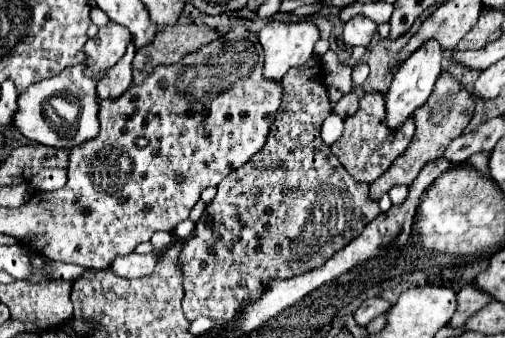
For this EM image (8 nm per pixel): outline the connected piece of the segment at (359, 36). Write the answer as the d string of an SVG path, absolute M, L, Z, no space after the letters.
M354 16L350 22L344 24L344 42L350 46L370 46L372 36L376 34L376 22L368 20L366 16Z

